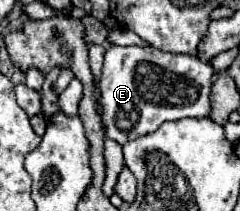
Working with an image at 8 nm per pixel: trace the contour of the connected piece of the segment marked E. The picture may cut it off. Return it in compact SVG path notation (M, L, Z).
M111 46L101 70L101 120L105 136L125 144L155 132L167 120L209 116L213 70L197 56L171 54L151 46Z

